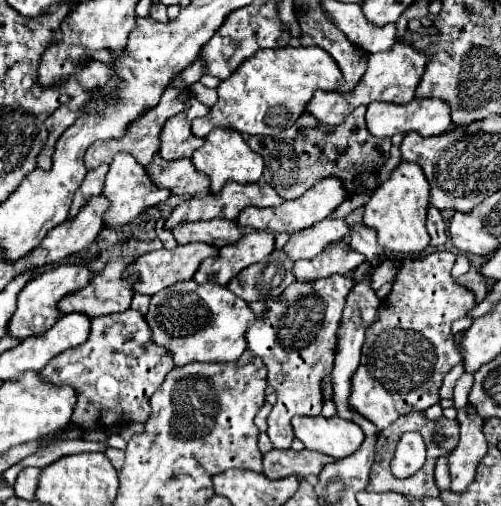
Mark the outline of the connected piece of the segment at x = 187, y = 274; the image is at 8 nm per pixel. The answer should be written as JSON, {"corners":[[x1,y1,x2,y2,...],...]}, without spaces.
{"corners":[[178,244,176,248,172,250,166,250,166,248,160,248,160,250,154,250,154,252,148,252,148,254,142,254,138,256,124,272,124,276,132,276,136,274,136,294,156,294,168,286,172,286,174,282,180,282,180,280,192,280,194,272,198,270,198,266,202,264,202,260,206,258,212,258,218,254,218,248,214,246,208,246,208,244]]}

